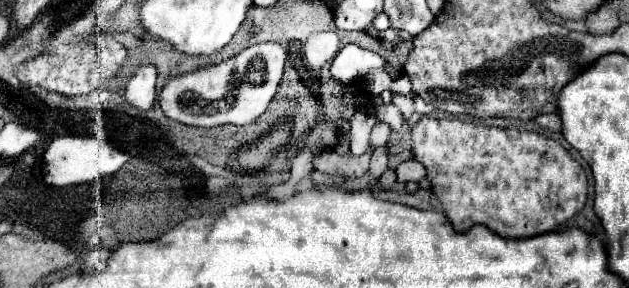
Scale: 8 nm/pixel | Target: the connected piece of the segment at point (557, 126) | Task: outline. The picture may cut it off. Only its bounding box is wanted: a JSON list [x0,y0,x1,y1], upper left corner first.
[535,113,561,131]

